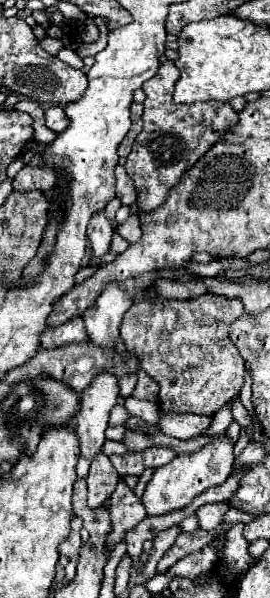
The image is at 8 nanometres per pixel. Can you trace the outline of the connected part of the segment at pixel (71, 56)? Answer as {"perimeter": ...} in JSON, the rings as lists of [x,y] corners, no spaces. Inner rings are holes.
{"perimeter":[[[64,47],[57,55],[57,57],[69,64],[75,69],[81,69],[84,66],[83,60],[79,57],[76,51],[72,51]]]}

